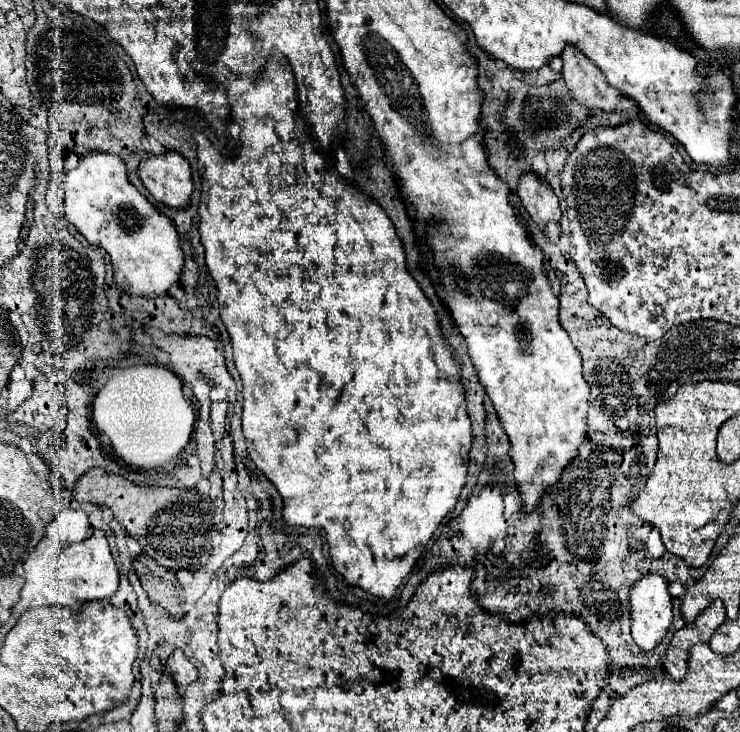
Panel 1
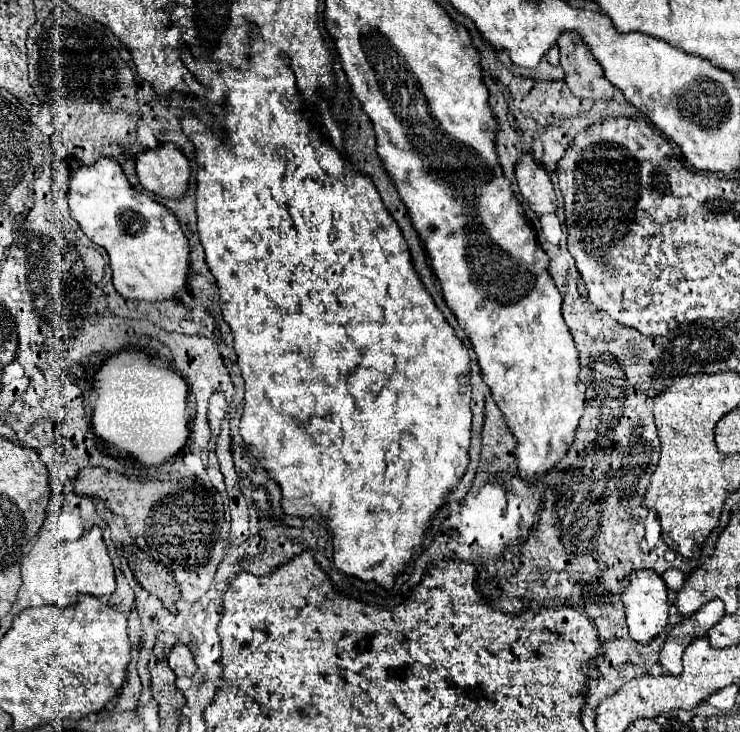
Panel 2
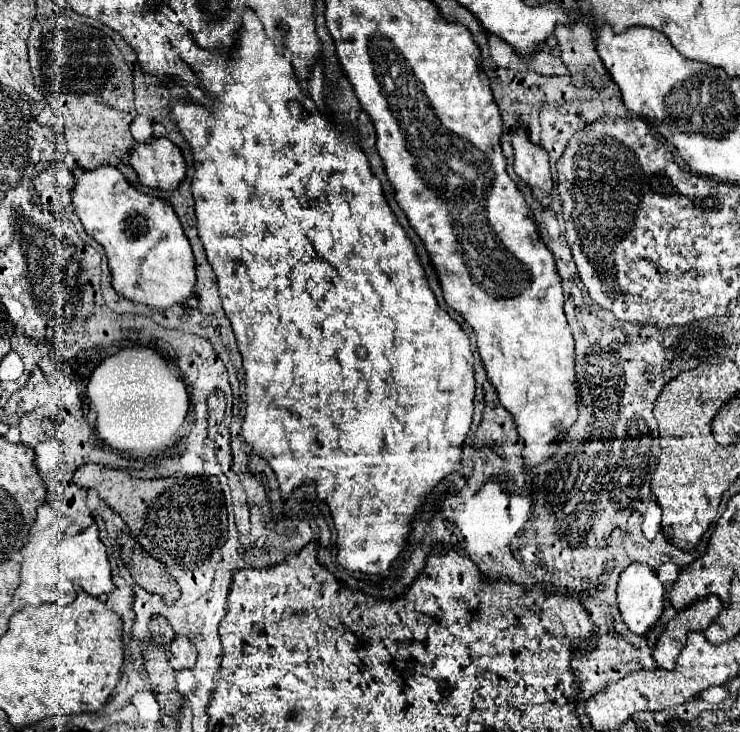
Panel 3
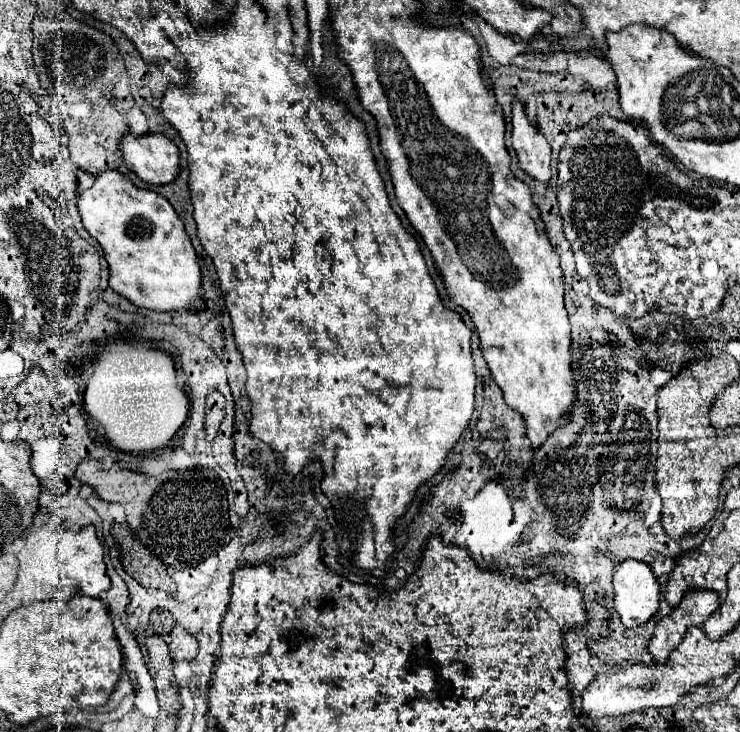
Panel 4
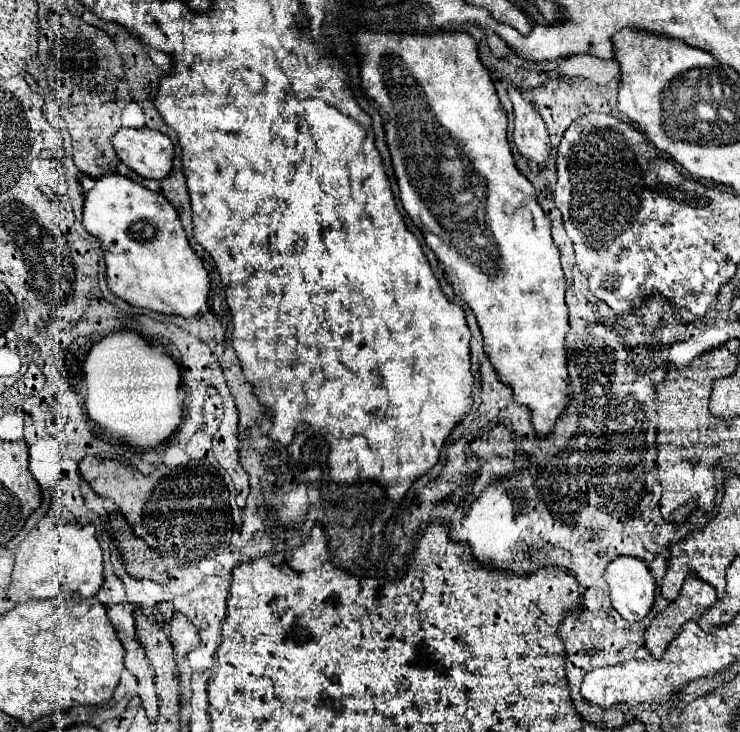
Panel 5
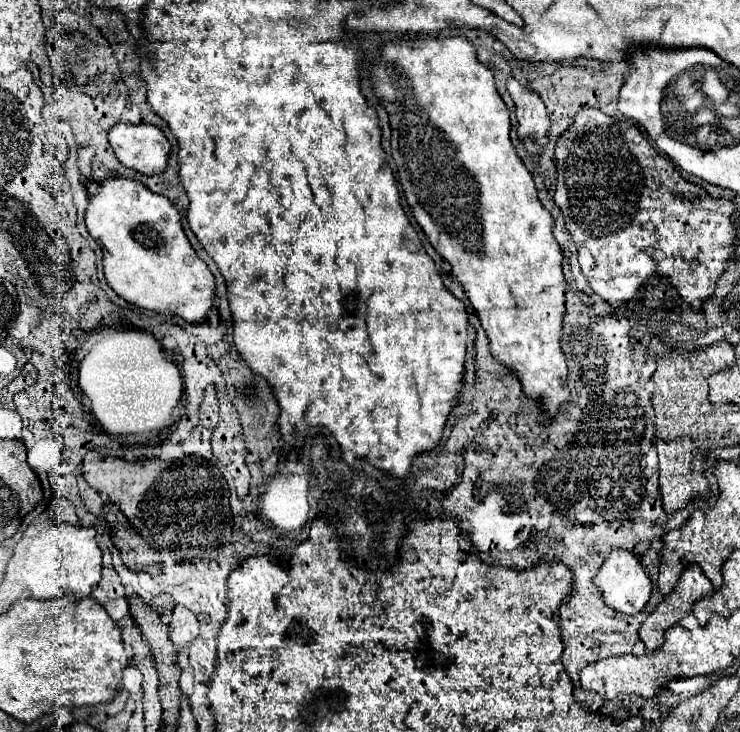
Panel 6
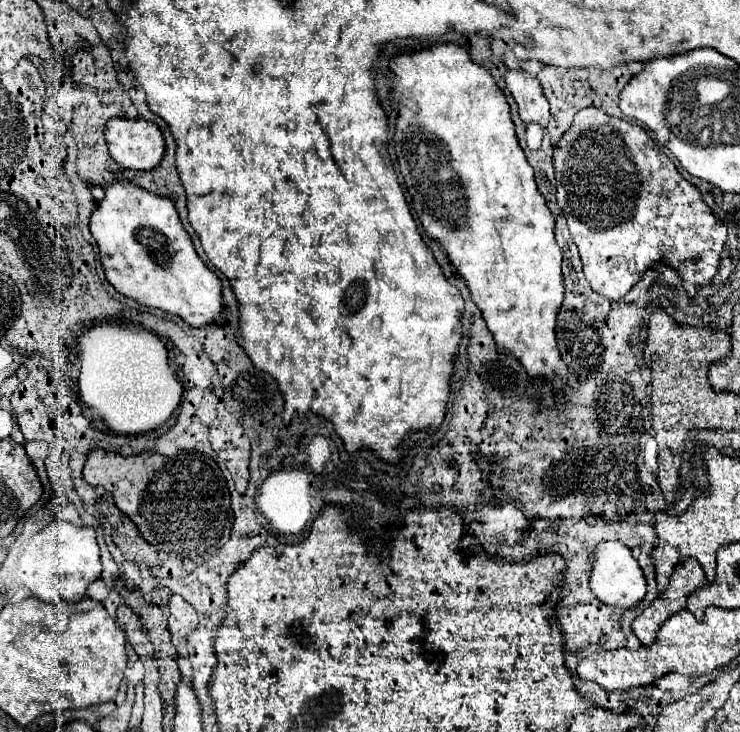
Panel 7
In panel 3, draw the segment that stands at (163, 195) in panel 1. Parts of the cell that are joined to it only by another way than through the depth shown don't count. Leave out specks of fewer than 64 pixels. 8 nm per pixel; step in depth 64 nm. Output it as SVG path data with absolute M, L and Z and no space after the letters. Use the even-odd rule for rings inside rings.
M156 138L148 144L136 144L130 150L130 164L142 186L172 192L186 176L186 162L180 148L168 138Z

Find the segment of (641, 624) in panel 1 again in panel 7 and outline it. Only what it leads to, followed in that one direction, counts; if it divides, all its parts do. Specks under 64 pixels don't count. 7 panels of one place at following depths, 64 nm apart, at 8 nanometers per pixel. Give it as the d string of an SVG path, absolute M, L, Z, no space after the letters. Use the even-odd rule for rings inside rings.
M602 542L594 554L592 564L594 566L590 574L590 588L600 602L608 606L618 606L618 608L634 608L644 600L646 578L642 574L642 568L638 566L638 560L632 556L630 548L626 548L620 542Z

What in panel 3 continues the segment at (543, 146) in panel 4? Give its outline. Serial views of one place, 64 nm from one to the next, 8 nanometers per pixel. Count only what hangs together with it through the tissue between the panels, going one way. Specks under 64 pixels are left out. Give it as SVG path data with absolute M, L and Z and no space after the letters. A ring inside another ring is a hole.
M518 130L512 136L514 146L514 172L518 178L530 188L538 188L544 194L544 200L540 200L540 206L550 206L550 194L552 194L552 178L550 178L550 164L548 164L548 152L542 146L534 146L528 138L526 130Z

